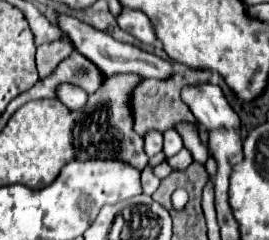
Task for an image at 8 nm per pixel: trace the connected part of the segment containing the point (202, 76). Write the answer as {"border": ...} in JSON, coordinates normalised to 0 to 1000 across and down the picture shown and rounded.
{"border":[[[688,279],[673,304],[651,304],[636,329],[621,338],[591,338],[591,329],[539,329],[494,396],[494,463],[502,463],[502,546],[532,571],[546,563],[561,538],[613,554],[621,538],[643,538],[665,513],[717,513],[740,529],[740,571],[755,588],[755,604],[770,604],[770,546],[732,513],[732,496],[710,479],[703,446],[680,429],[673,413],[673,371],[695,354],[747,354],[747,346],[777,346],[784,338],[784,304],[777,296],[717,296],[703,279]]]}

